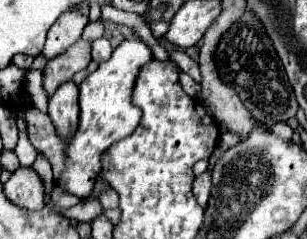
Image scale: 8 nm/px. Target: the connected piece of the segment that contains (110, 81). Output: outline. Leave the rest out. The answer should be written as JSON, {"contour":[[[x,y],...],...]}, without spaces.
{"contour":[[[123,40],[111,54],[109,60],[101,62],[99,68],[89,74],[81,84],[79,84],[79,128],[73,136],[73,140],[67,144],[57,138],[53,124],[49,122],[49,116],[39,112],[37,108],[25,108],[23,114],[27,118],[27,130],[29,130],[29,140],[37,148],[37,152],[45,154],[45,158],[53,166],[53,178],[59,186],[63,186],[67,192],[79,196],[85,200],[95,184],[95,178],[99,174],[99,158],[101,154],[117,140],[129,136],[139,120],[141,120],[141,108],[133,104],[133,88],[135,80],[145,64],[155,60],[151,48],[143,44],[143,40]]]}

